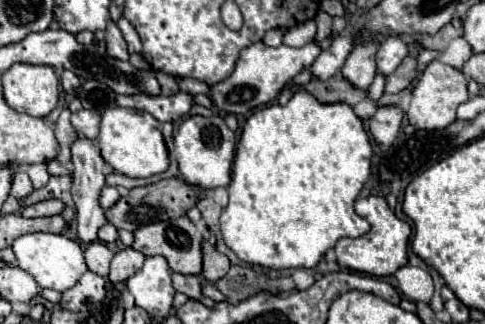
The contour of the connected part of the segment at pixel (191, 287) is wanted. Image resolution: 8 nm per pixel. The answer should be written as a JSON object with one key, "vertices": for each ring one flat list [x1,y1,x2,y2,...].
{"vertices":[[172,274,174,280,174,290,186,294,188,298,199,298,206,306,212,308,215,302,202,295,200,292,200,278,198,276,184,276,184,274]]}

